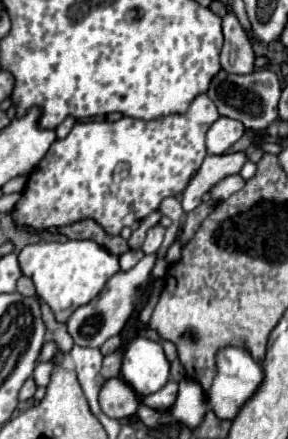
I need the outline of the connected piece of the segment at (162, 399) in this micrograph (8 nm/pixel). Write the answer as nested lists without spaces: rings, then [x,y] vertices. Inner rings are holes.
[[[169,380],[167,386],[163,386],[163,390],[149,394],[147,398],[141,398],[141,404],[155,408],[155,410],[163,410],[163,408],[169,408],[175,402],[175,396],[177,396],[177,382]]]

